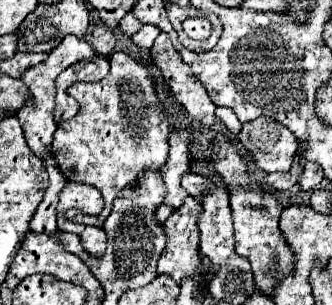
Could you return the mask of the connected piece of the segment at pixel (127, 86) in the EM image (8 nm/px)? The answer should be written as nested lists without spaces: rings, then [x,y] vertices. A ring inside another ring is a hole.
[[[113,52],[109,62],[111,62],[111,70],[103,80],[71,84],[69,94],[79,102],[81,108],[71,120],[65,120],[57,126],[51,148],[53,158],[57,160],[57,166],[67,180],[81,180],[85,184],[91,184],[105,198],[105,210],[99,216],[87,216],[81,210],[69,209],[65,212],[65,217],[77,224],[97,226],[97,228],[101,228],[105,218],[111,214],[111,206],[117,194],[133,182],[139,170],[161,170],[161,166],[167,160],[167,152],[169,152],[167,136],[171,132],[167,116],[163,112],[163,102],[155,90],[155,78],[147,70],[147,66],[137,62],[127,52]]]

